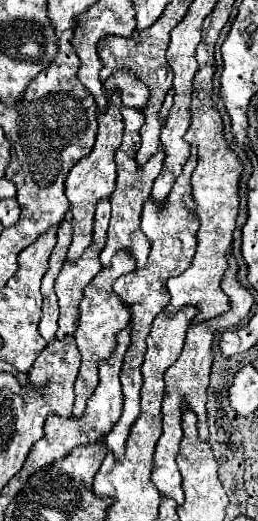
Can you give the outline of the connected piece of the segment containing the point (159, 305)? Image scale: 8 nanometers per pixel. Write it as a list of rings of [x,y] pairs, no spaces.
[[[191,145],[191,153],[187,163],[183,165],[183,173],[177,177],[171,193],[167,195],[167,199],[157,205],[151,197],[145,201],[143,205],[143,213],[141,213],[141,231],[149,237],[151,241],[151,253],[147,259],[147,265],[143,269],[135,269],[127,275],[121,275],[115,283],[113,283],[113,291],[119,293],[119,297],[125,301],[125,305],[131,311],[131,345],[125,353],[123,359],[123,369],[121,369],[121,385],[123,385],[123,397],[125,397],[125,407],[123,407],[123,415],[117,421],[117,425],[113,427],[113,431],[105,437],[105,447],[109,451],[113,451],[113,455],[121,457],[125,453],[125,441],[129,437],[129,429],[133,425],[133,421],[139,417],[139,391],[141,391],[141,365],[143,365],[143,355],[145,355],[145,339],[151,331],[151,323],[157,317],[157,313],[161,313],[165,309],[165,305],[169,303],[169,291],[165,287],[167,279],[173,275],[181,275],[193,255],[195,255],[195,247],[197,247],[197,227],[199,227],[199,219],[197,219],[197,205],[193,201],[191,195],[191,175],[195,171],[197,165],[197,147]]]

